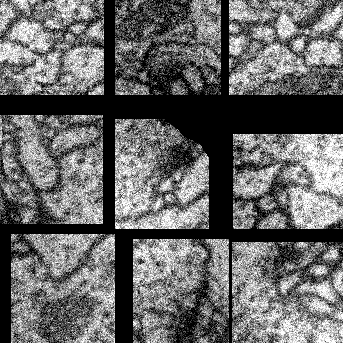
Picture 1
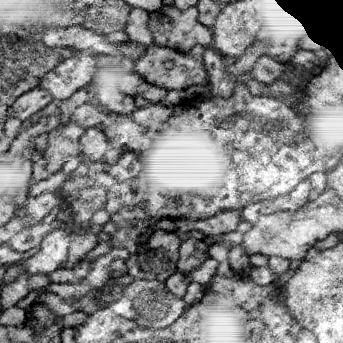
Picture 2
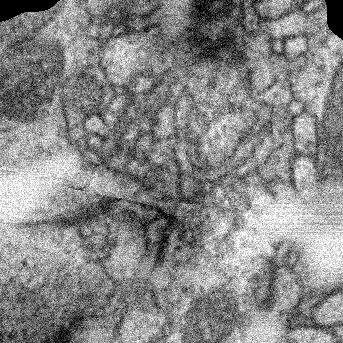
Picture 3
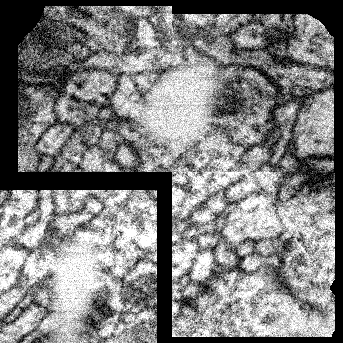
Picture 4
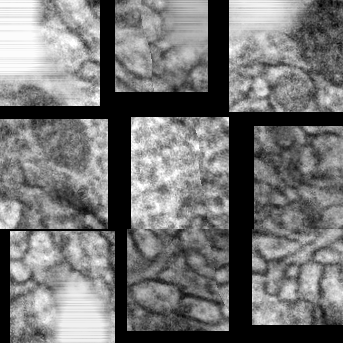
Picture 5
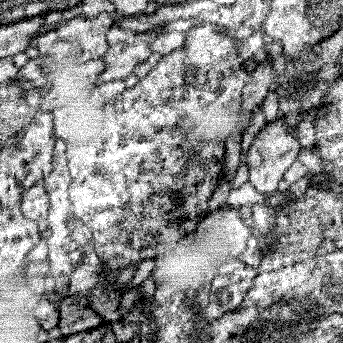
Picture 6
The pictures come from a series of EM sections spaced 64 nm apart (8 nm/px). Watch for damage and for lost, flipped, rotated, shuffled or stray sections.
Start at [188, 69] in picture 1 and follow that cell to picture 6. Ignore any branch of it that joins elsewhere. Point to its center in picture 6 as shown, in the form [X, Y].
[252, 257]

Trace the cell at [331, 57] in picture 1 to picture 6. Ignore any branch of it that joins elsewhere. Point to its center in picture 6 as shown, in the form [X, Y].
[35, 202]

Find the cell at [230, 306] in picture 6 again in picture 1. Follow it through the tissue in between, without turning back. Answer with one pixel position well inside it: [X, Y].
[164, 61]

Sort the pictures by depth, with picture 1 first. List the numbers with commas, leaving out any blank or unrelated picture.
1, 3, 5, 2, 4, 6

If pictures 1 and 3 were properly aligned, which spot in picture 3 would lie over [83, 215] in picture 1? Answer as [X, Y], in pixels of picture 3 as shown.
[231, 250]

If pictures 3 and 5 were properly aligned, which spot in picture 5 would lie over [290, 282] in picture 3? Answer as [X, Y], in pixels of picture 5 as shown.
[66, 224]

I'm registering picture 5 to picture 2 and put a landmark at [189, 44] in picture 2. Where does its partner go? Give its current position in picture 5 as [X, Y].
[53, 239]

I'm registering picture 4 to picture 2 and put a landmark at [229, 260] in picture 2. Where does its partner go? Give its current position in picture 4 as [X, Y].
[217, 249]

